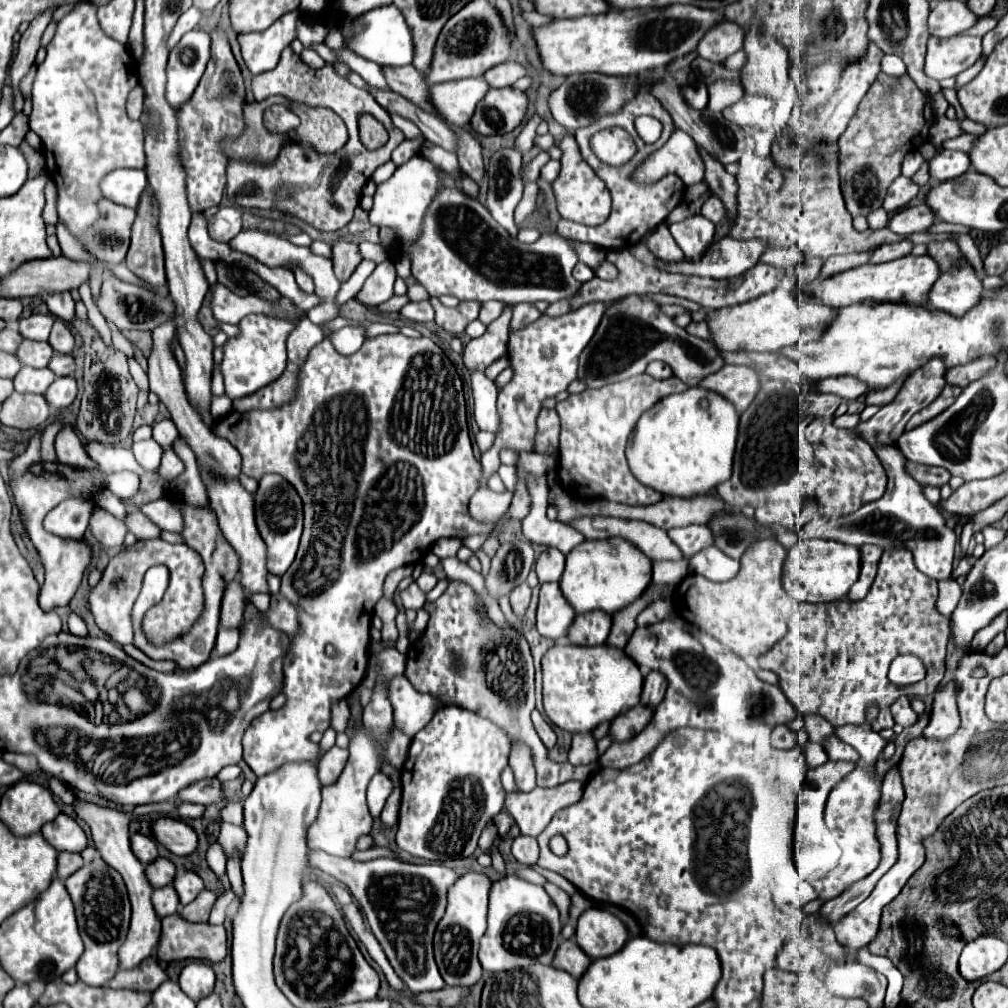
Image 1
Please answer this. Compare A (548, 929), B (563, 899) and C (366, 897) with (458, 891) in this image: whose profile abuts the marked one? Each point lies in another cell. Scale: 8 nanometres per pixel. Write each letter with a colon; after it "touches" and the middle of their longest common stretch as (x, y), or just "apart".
A: touches (485, 930)
B: apart
C: touches (436, 927)

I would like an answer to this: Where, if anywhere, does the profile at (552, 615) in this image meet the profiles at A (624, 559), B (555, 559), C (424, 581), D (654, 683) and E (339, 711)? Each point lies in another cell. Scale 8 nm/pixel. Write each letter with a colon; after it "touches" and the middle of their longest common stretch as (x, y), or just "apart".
A: touches (566, 598)
B: touches (549, 582)
C: apart
D: apart
E: apart

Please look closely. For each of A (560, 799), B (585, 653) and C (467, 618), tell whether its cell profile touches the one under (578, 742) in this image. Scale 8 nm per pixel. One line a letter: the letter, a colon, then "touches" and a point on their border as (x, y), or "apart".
A: apart
B: touches (581, 732)
C: touches (581, 765)

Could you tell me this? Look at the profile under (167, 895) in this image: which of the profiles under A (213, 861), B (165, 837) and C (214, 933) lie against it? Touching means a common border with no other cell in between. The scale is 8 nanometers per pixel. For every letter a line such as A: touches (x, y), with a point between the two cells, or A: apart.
A: apart
B: apart
C: touches (170, 914)

